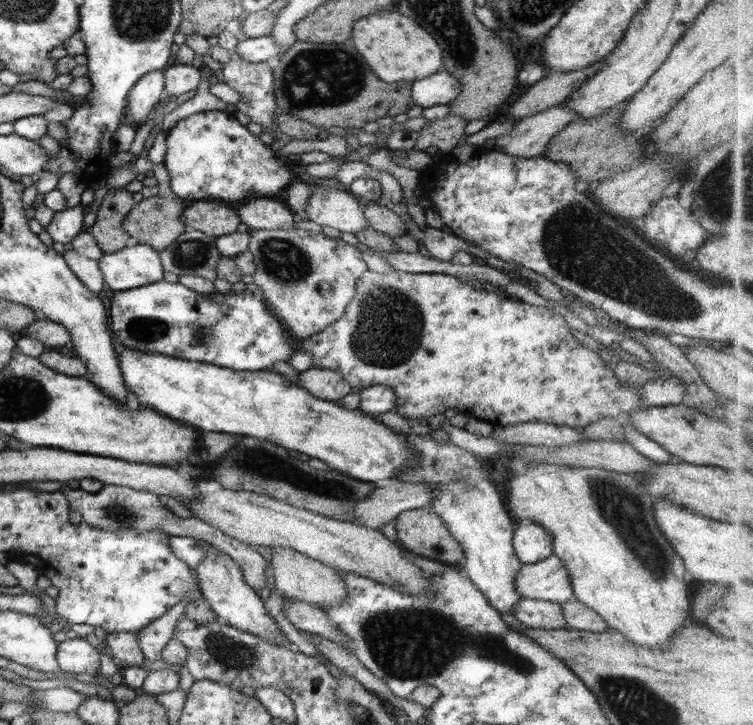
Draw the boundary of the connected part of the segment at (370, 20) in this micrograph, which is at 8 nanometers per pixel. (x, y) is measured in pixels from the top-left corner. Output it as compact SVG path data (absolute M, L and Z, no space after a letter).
M382 11L354 22L352 28L352 42L356 50L368 62L372 72L384 82L410 82L443 70L442 48L438 42L420 24L404 14Z

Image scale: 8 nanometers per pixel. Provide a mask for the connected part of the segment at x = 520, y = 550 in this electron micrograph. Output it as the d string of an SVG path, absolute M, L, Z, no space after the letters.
M531 522L517 523L513 530L515 555L523 564L534 564L553 555L553 538Z

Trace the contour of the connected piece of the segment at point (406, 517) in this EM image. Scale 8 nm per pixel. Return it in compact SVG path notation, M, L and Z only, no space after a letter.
M428 508L401 513L396 518L396 531L399 544L416 555L454 566L464 561L463 548Z

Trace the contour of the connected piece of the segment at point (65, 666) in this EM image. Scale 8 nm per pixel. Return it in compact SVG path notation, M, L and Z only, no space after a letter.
M66 639L59 642L56 658L64 672L74 674L96 674L100 670L100 653L86 639Z

